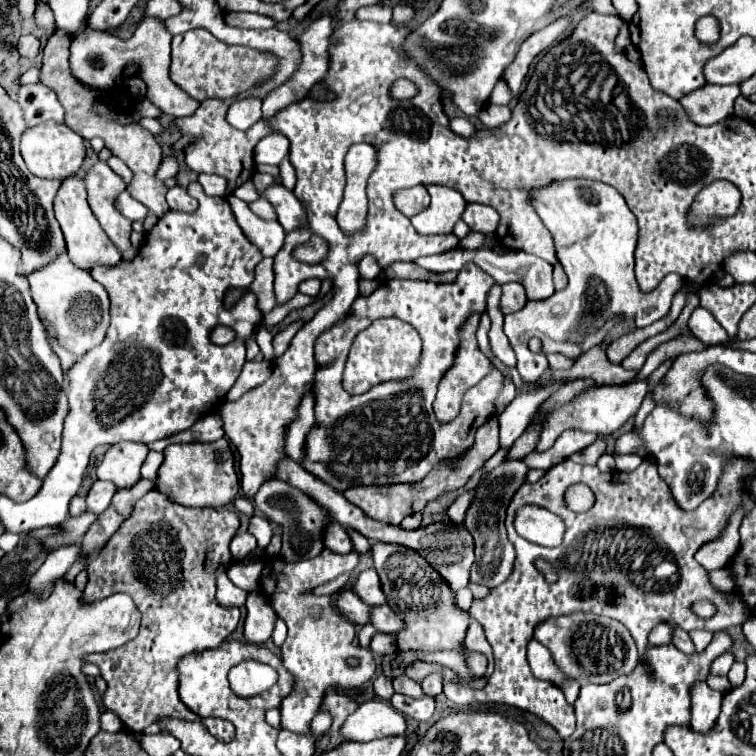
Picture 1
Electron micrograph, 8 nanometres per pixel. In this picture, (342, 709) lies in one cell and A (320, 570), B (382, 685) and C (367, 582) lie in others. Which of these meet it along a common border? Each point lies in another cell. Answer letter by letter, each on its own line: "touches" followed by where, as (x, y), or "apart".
A: touches (326, 695)
B: apart
C: apart

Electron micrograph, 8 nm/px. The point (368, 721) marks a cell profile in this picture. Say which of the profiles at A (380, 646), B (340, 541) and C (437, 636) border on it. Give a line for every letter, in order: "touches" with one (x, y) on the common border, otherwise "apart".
A: apart
B: apart
C: apart

